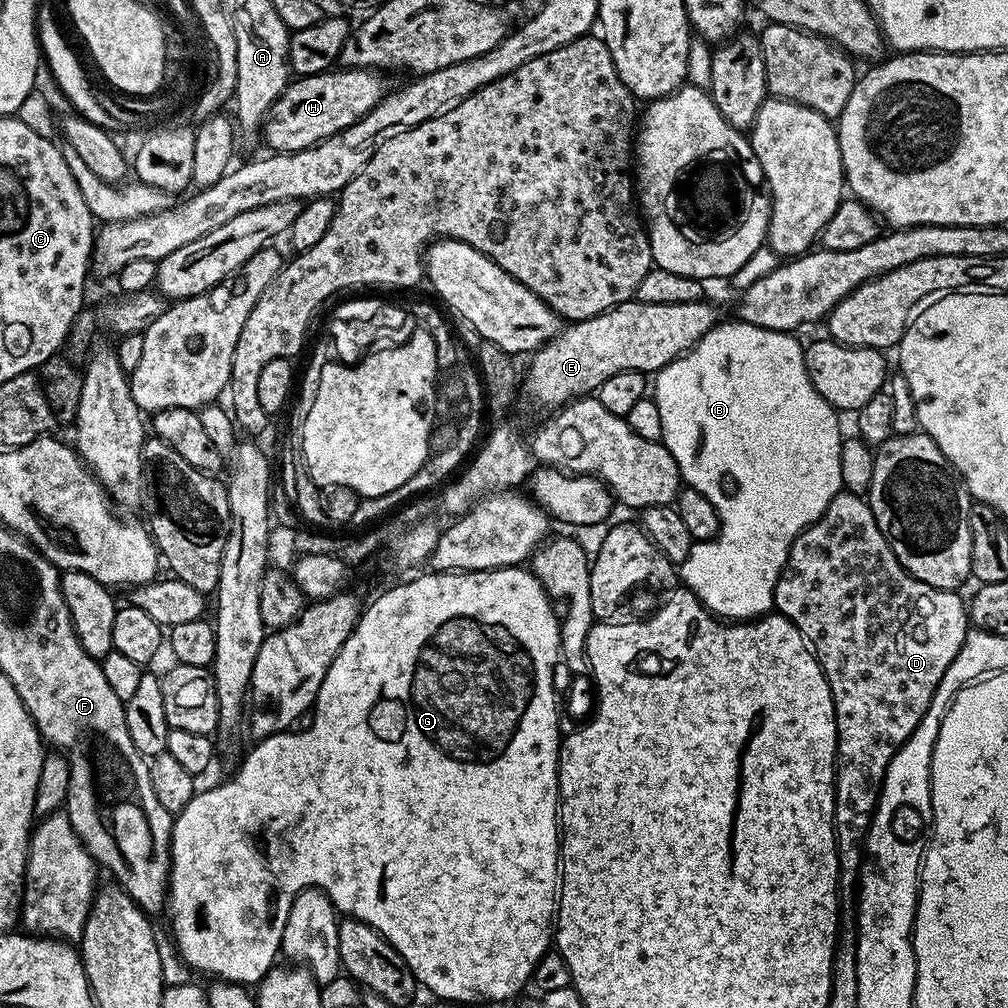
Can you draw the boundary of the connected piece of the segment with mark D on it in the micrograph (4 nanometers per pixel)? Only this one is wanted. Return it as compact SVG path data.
M847 490L840 491L826 506L826 510L816 519L812 525L790 546L788 555L788 567L778 578L776 583L775 611L785 616L795 628L801 632L808 641L813 652L816 653L816 661L820 663L820 669L824 677L828 679L828 685L832 691L832 701L836 711L836 853L840 863L840 911L844 914L855 913L858 907L858 896L854 889L858 884L860 865L864 858L864 842L868 838L868 828L874 822L876 801L880 798L880 785L884 779L884 772L888 769L888 763L894 758L894 754L910 738L910 734L922 722L946 670L954 662L958 650L962 650L962 642L970 631L970 617L966 607L966 600L960 597L959 591L947 592L934 586L926 586L918 578L914 578L898 562L894 550L886 542L882 530L878 530L876 519L872 513L872 507L868 505L863 495Z

